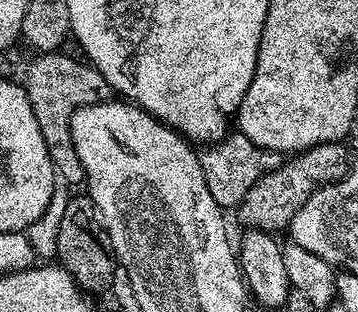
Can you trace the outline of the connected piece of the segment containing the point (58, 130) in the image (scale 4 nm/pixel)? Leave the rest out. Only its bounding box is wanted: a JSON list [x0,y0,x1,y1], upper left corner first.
[25,52,112,187]

